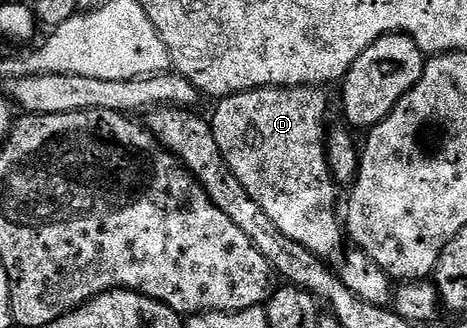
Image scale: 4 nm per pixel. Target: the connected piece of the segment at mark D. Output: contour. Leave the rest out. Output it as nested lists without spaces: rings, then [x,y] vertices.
[[[260,87],[257,91],[241,91],[238,95],[229,95],[219,100],[215,104],[216,112],[210,115],[210,122],[214,137],[218,141],[218,149],[222,149],[222,157],[226,157],[226,165],[230,165],[234,177],[238,177],[238,181],[242,181],[246,193],[250,193],[250,197],[254,197],[254,201],[258,201],[258,205],[268,214],[270,221],[274,221],[274,225],[283,235],[290,237],[290,241],[298,241],[298,245],[302,245],[310,253],[319,255],[321,259],[328,261],[331,260],[331,255],[343,243],[346,243],[346,235],[342,230],[341,220],[340,223],[336,220],[336,211],[332,208],[336,203],[338,187],[332,177],[330,155],[326,150],[324,122],[328,119],[328,95],[324,91],[327,90],[320,87]]]

